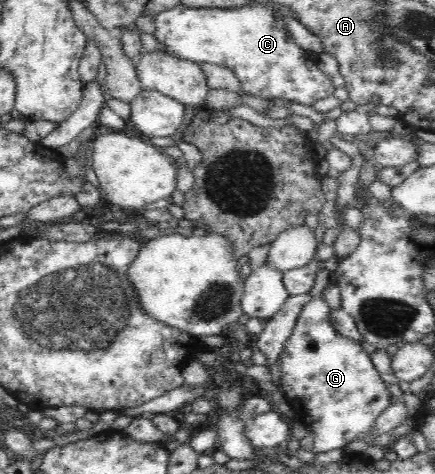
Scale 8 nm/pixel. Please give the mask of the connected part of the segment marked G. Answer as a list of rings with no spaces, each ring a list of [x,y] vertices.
[[[321,295],[316,299],[313,297],[309,304],[305,304],[280,356],[280,386],[295,418],[315,435],[313,448],[315,454],[343,449],[351,442],[358,440],[369,441],[373,422],[390,405],[392,396],[386,387],[386,382],[374,367],[370,354],[361,347],[359,342],[341,336],[335,330],[331,324],[330,310]]]

